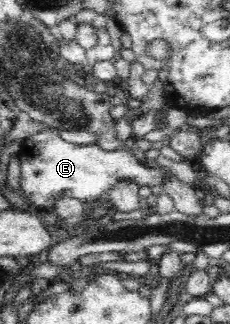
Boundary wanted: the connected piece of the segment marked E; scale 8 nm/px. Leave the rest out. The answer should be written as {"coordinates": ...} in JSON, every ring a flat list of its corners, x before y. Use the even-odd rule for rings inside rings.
{"coordinates":[[48,127,44,131,27,137,17,153,21,169,20,189,24,199,37,207,51,207,59,197,77,199,84,203,95,203,106,196,109,189,117,183,137,183,159,190,169,176,178,176,175,172,159,167,151,169,133,156,131,150,109,151,97,144,77,145,64,141,59,136,61,128]]}

